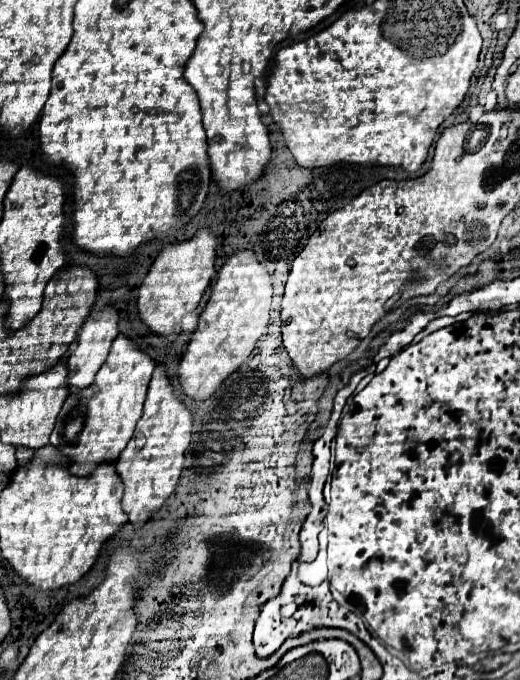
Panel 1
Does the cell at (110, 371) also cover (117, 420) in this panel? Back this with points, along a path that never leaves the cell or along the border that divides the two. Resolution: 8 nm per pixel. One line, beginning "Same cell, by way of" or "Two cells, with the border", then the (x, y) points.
Same cell, by way of (106, 394)

